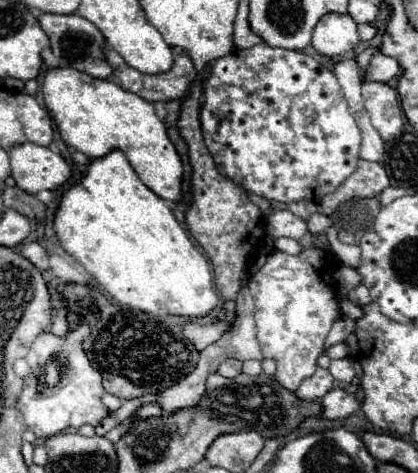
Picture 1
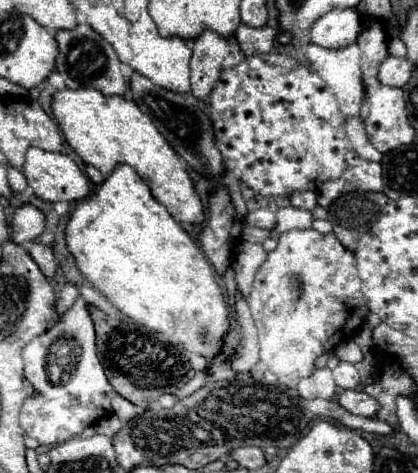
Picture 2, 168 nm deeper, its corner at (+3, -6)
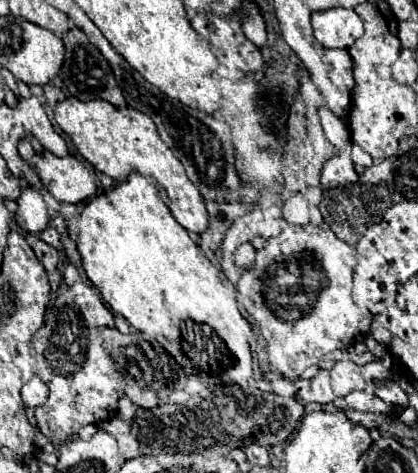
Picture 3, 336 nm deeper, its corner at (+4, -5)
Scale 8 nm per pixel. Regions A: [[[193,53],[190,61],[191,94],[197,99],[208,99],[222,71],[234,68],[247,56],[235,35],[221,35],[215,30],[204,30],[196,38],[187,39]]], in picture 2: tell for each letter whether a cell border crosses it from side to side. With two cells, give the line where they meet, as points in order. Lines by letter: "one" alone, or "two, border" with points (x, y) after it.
A: one

